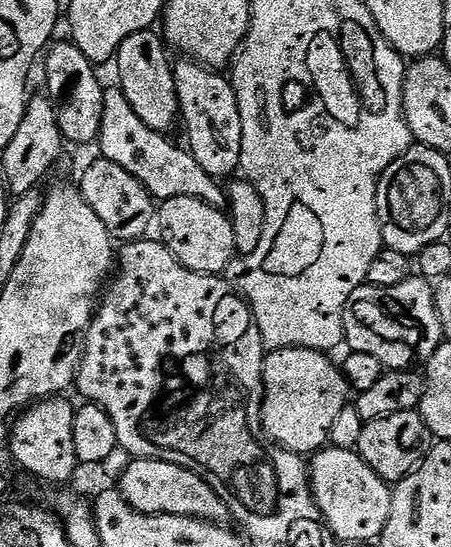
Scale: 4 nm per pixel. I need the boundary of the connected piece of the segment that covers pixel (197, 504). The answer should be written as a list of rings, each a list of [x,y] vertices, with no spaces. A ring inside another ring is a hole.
[[[142,458],[132,459],[131,465],[125,470],[125,474],[119,477],[117,487],[123,493],[131,508],[136,508],[136,510],[145,514],[153,514],[154,516],[188,516],[194,520],[209,520],[213,524],[221,525],[226,525],[229,520],[225,502],[221,502],[221,498],[217,498],[215,491],[195,472],[190,472],[189,469],[177,466],[173,462],[144,460]]]

